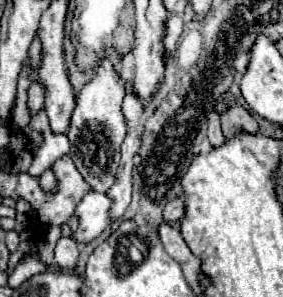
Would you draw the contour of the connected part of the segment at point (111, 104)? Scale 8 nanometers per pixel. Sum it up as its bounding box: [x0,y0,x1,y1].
[67,60,125,192]

